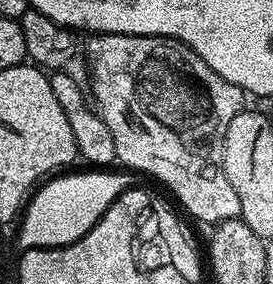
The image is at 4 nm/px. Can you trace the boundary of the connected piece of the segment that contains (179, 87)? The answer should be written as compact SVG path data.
M96 34L87 37L86 58L90 61L90 86L89 93L98 103L96 109L101 114L104 124L108 124L108 132L112 132L112 140L116 144L116 159L123 162L125 169L130 172L139 170L142 174L151 174L158 182L163 182L168 189L174 193L174 198L195 218L198 222L210 222L217 224L224 220L232 220L240 215L240 199L236 196L236 191L232 189L232 184L228 184L226 173L222 167L222 142L226 139L226 129L228 124L236 115L244 109L244 92L236 84L224 80L220 72L212 72L192 48L185 46L183 42L177 42L175 38L162 38L161 36L132 36L131 34Z

